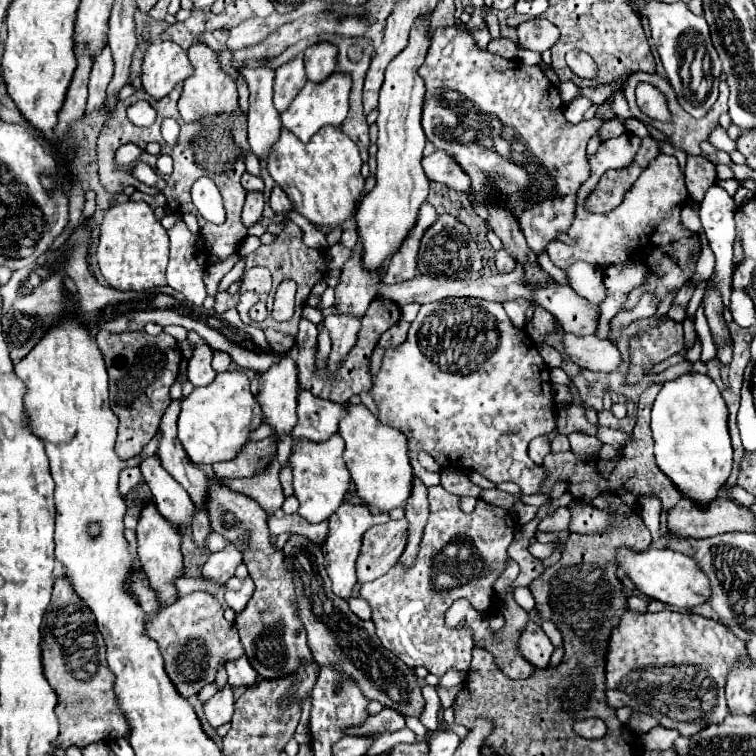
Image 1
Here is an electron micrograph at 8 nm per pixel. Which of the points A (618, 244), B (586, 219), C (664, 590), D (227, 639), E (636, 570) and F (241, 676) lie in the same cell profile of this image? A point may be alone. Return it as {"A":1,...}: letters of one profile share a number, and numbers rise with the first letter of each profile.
{"A":1,"B":1,"C":2,"D":3,"E":2,"F":4}

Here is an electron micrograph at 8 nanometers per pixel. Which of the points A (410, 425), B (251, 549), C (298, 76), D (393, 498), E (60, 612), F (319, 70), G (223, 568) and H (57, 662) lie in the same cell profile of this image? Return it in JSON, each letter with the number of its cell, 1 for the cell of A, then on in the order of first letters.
{"A":1,"B":2,"C":3,"D":4,"E":5,"F":6,"G":7,"H":5}

